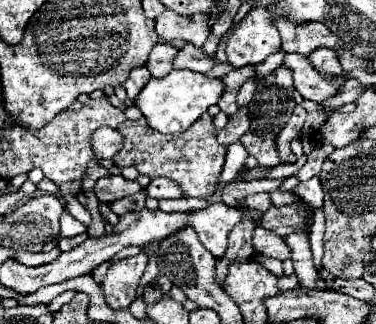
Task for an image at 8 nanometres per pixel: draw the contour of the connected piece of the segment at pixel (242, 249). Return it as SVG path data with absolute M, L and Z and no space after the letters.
M250 216L242 218L238 222L238 226L230 232L230 238L228 238L228 250L224 254L224 258L216 260L216 280L218 284L222 286L224 282L224 276L226 276L226 270L228 270L228 264L234 262L234 260L246 260L254 254L254 248L252 248L252 232L254 232L256 224L252 222Z

